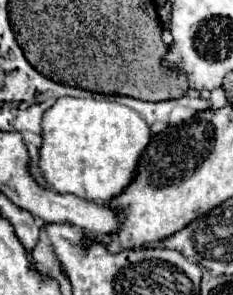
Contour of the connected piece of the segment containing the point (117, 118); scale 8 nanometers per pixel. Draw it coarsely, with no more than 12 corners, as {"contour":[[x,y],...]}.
{"contour":[[110,98],[46,112],[40,168],[56,192],[110,202],[152,130]]}

